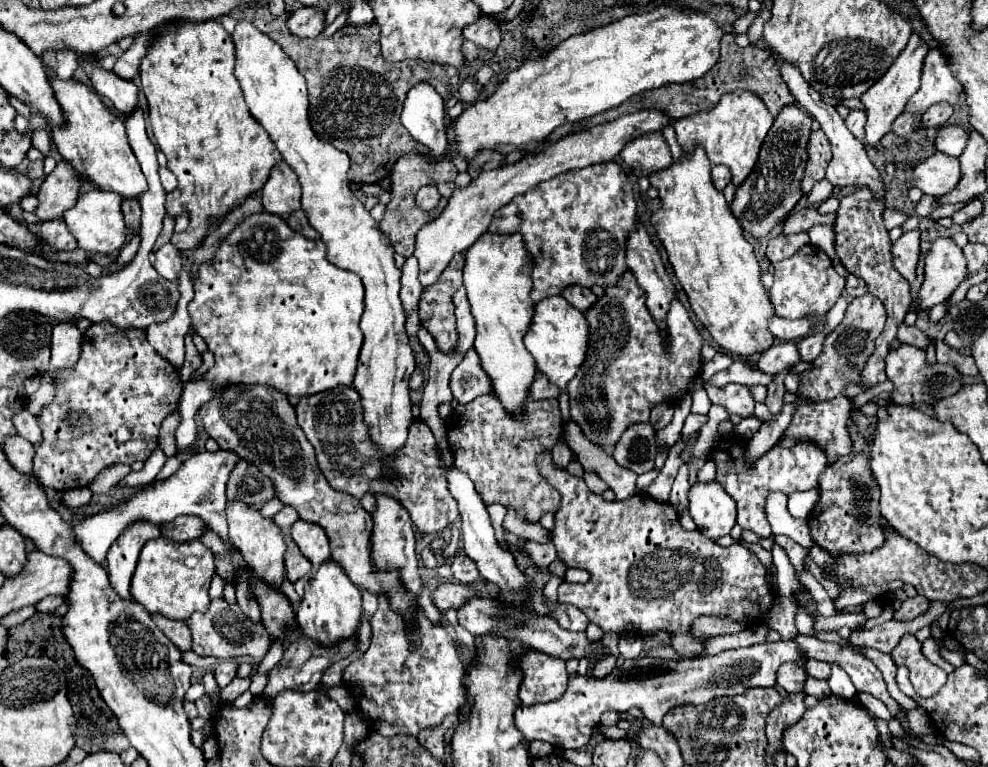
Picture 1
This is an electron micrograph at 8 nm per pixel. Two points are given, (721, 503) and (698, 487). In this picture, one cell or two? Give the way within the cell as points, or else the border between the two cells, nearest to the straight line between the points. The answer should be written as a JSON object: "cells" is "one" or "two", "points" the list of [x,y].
{"cells":"one","points":[[722,502]]}

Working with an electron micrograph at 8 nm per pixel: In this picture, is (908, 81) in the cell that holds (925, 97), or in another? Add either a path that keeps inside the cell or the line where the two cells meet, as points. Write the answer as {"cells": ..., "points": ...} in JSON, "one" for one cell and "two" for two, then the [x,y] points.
{"cells":"two","points":[[892,131],[893,122],[897,119],[897,116],[903,113],[907,102],[920,88],[923,60],[930,49]]}

